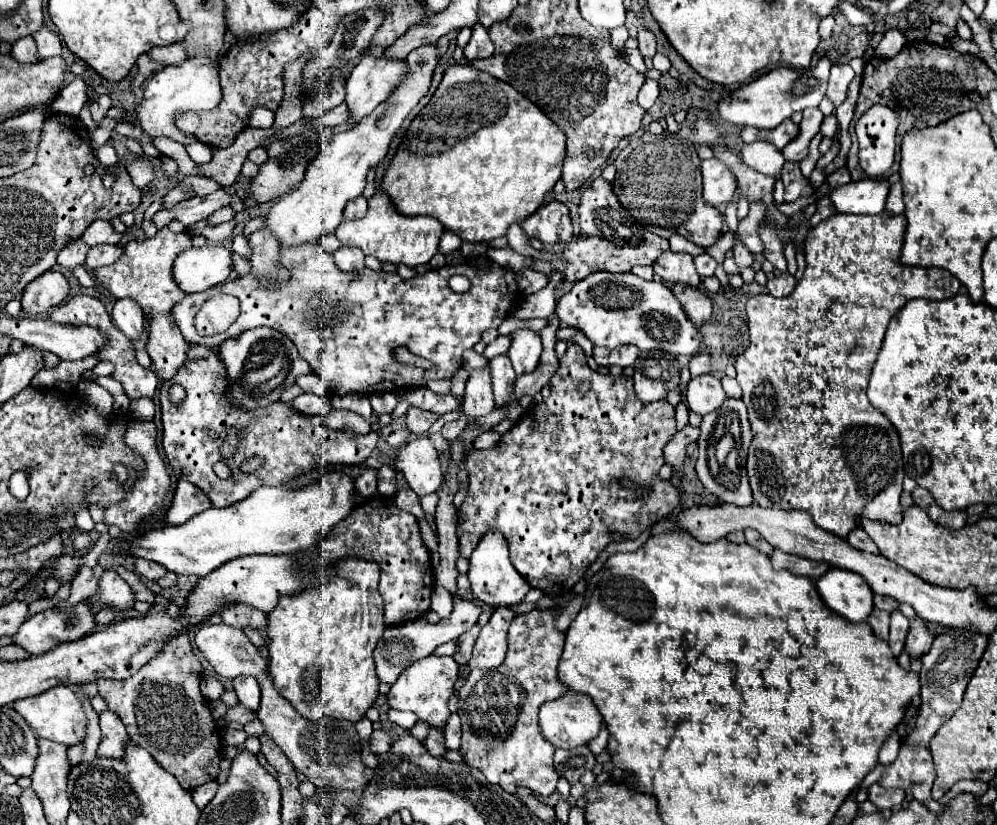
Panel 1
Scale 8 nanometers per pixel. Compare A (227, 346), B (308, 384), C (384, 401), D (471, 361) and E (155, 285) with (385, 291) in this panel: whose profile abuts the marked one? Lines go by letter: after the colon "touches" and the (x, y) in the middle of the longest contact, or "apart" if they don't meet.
A: touches (276, 330)
B: touches (322, 381)
C: touches (381, 392)
D: touches (463, 354)
E: touches (174, 321)

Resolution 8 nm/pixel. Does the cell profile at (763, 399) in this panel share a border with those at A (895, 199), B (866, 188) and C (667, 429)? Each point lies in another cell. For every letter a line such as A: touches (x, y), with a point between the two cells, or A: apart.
A: touches (894, 213)
B: touches (862, 214)
C: apart

